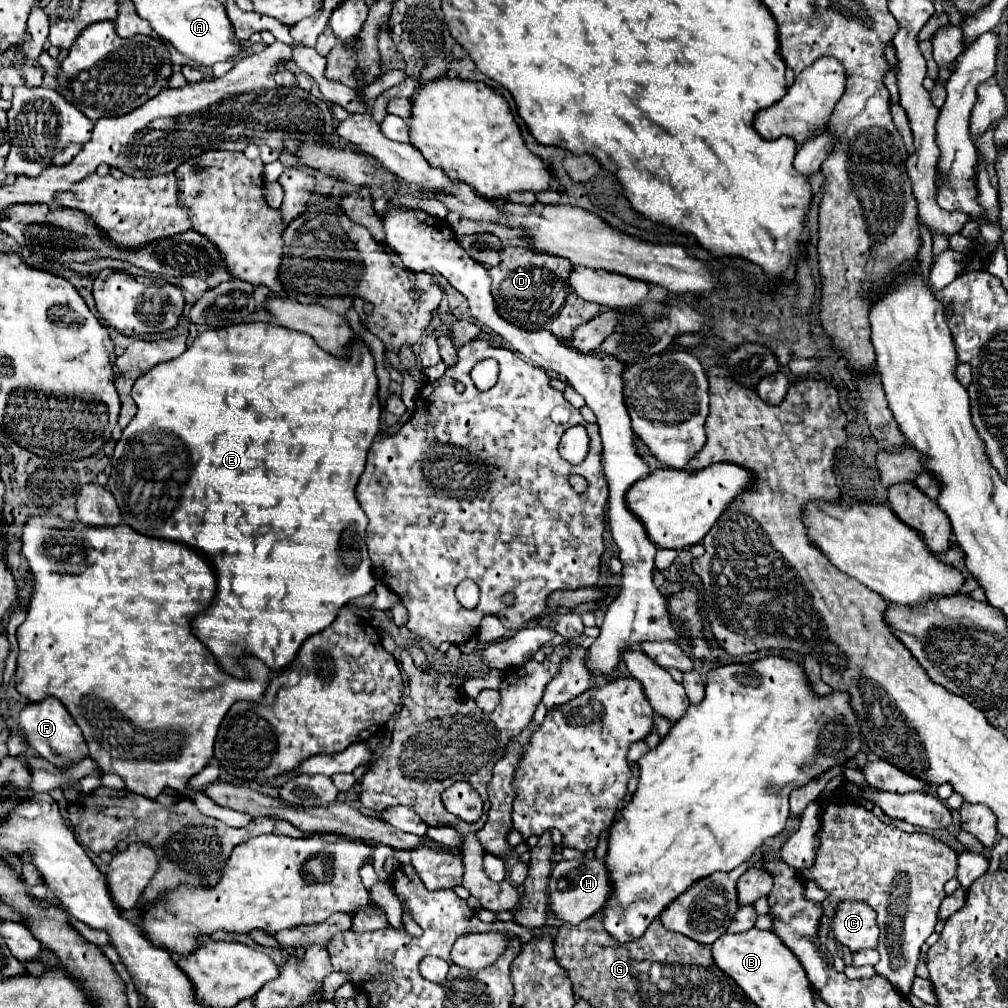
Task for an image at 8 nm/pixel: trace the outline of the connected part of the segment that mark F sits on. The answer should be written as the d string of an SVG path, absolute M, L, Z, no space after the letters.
M47 696L41 702L29 702L17 718L17 724L27 740L27 744L41 754L43 758L47 758L51 764L55 764L57 768L65 768L71 762L79 762L81 758L87 756L87 744L85 738L79 730L79 726L75 724L75 720L69 716L69 712L65 710L65 706L55 698L55 696Z

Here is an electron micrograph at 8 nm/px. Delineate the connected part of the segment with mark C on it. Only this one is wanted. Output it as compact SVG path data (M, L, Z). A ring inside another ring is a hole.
M843 900L829 918L831 936L835 942L857 952L878 945L879 926L876 912L865 902Z

